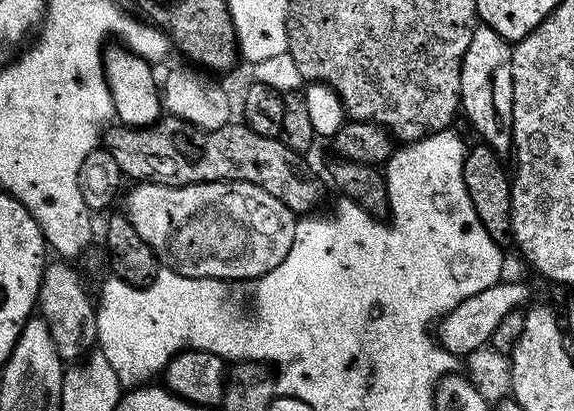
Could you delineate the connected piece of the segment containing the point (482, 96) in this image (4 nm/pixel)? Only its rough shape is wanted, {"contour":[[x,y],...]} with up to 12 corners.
{"contour":[[479,23],[461,63],[462,116],[513,146],[512,42]]}

